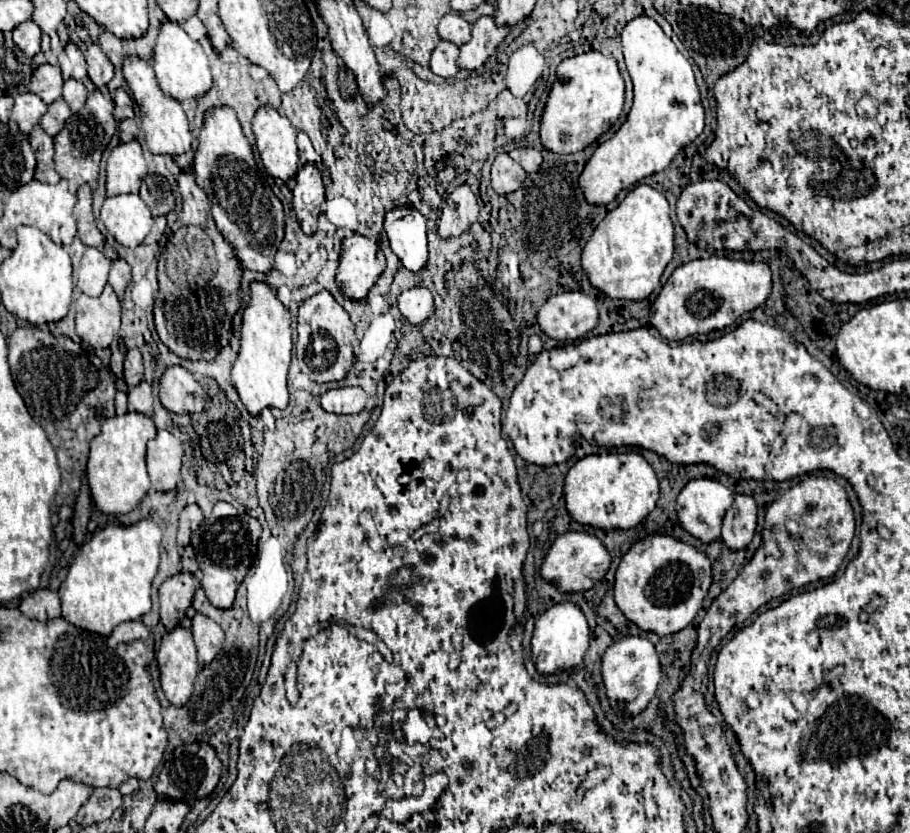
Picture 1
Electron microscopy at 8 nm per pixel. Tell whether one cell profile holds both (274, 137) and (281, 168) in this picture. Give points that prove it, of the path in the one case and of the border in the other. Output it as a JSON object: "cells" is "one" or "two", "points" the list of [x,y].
{"cells":"one","points":[[279,153]]}

